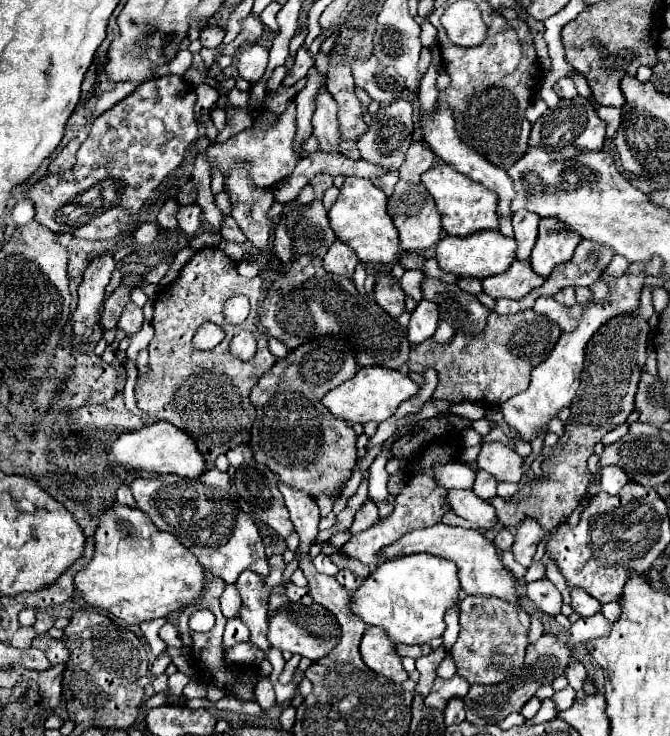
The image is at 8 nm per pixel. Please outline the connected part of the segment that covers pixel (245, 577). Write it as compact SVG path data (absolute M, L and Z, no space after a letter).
M271 556L269 558L269 576L261 578L255 572L243 572L239 580L235 582L235 588L241 594L241 610L239 610L239 620L249 628L251 638L249 642L263 652L269 652L271 644L267 642L267 598L271 590L279 584L283 584L283 568L285 562L281 556Z

